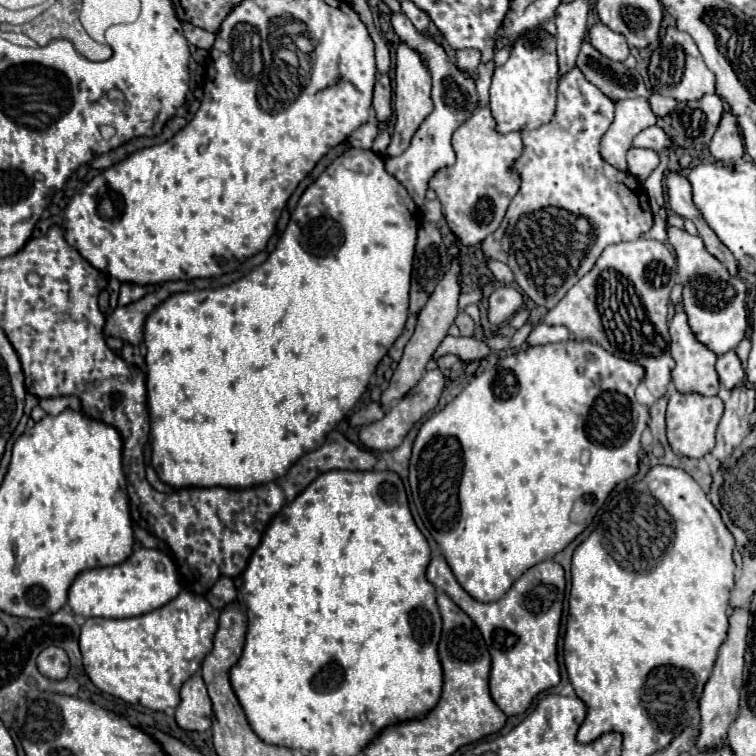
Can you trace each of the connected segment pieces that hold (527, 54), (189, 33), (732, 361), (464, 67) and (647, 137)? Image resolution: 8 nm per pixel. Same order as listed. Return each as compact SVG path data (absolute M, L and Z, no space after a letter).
M534 32L520 38L506 64L494 70L490 86L490 110L496 120L496 130L508 134L514 130L538 128L548 124L556 108L558 88L558 62L556 62L556 40L546 32Z
M184 22L182 26L184 26L184 36L186 36L186 40L190 44L194 44L196 48L202 48L202 50L210 50L212 48L214 38L216 38L212 32L208 32L204 28L198 28L198 26L190 24L190 22Z
M734 350L718 358L716 372L718 372L720 384L726 390L732 390L732 388L736 388L736 386L740 386L744 382L744 370L742 370L740 360L738 360L738 356L736 356Z
M460 50L454 56L454 66L460 72L474 72L480 64L480 54L476 54L476 50Z
M650 126L646 130L642 130L634 140L632 140L634 148L650 148L650 150L662 150L664 146L670 148L672 142L668 140L668 136L664 134L662 128L658 126Z

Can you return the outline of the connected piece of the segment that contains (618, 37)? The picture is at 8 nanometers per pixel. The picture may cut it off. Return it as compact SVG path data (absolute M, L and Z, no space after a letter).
M594 24L590 28L590 44L600 52L604 54L606 58L612 58L616 62L624 62L630 54L628 50L628 44L626 44L626 38L614 30L610 30L608 26L604 24Z

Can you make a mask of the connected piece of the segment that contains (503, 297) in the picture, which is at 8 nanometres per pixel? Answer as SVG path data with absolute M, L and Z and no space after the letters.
M500 286L490 294L490 308L488 308L488 318L494 326L506 322L512 314L520 310L524 304L522 294L512 288L512 286Z

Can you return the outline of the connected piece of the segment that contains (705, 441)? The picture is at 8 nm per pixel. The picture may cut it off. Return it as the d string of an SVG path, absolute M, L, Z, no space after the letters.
M676 390L668 392L668 410L666 410L666 426L668 426L668 442L678 456L686 458L702 458L714 446L716 426L722 418L724 402L718 396L700 396L700 394L680 394Z

